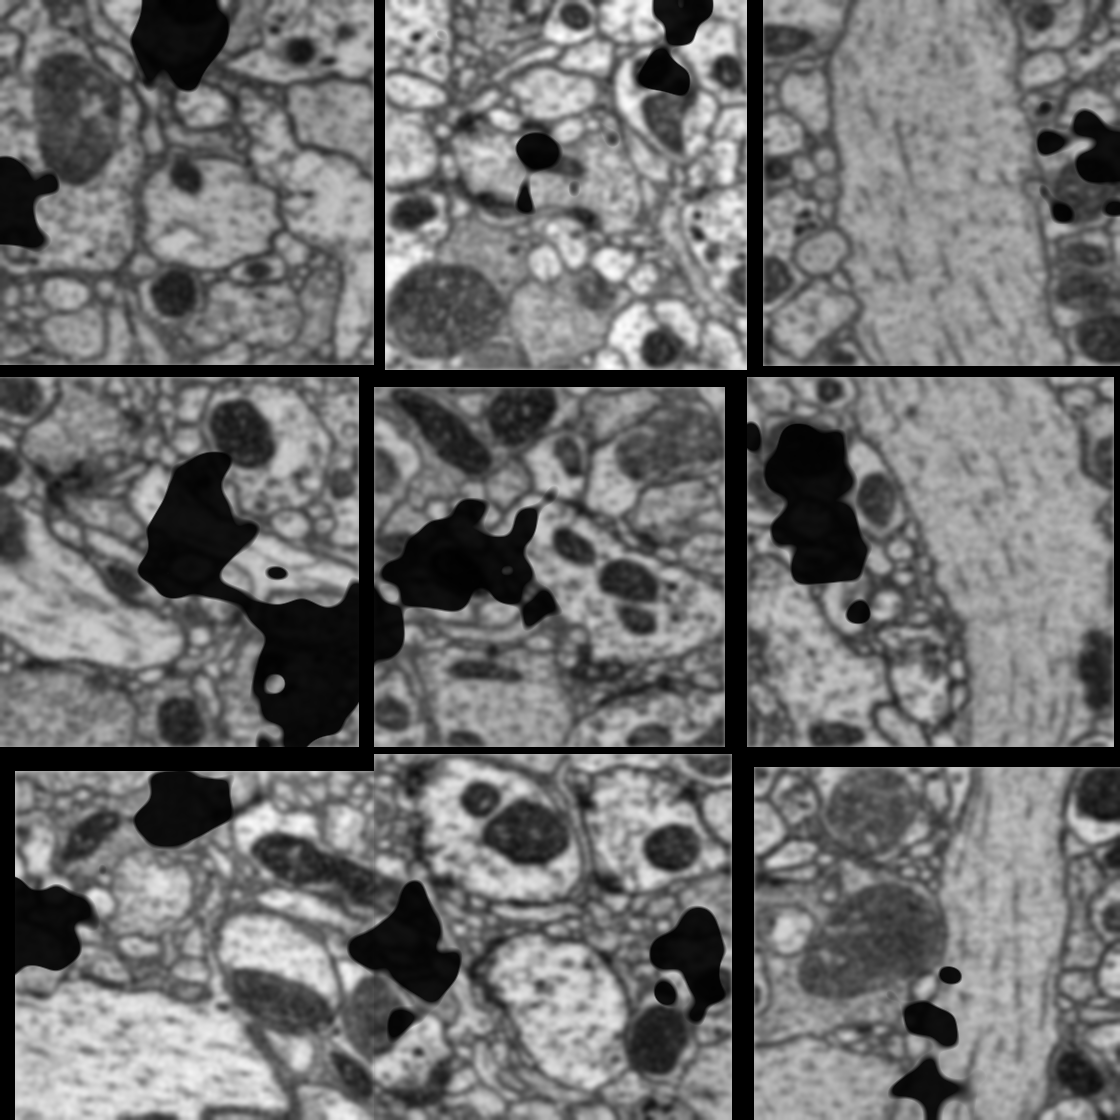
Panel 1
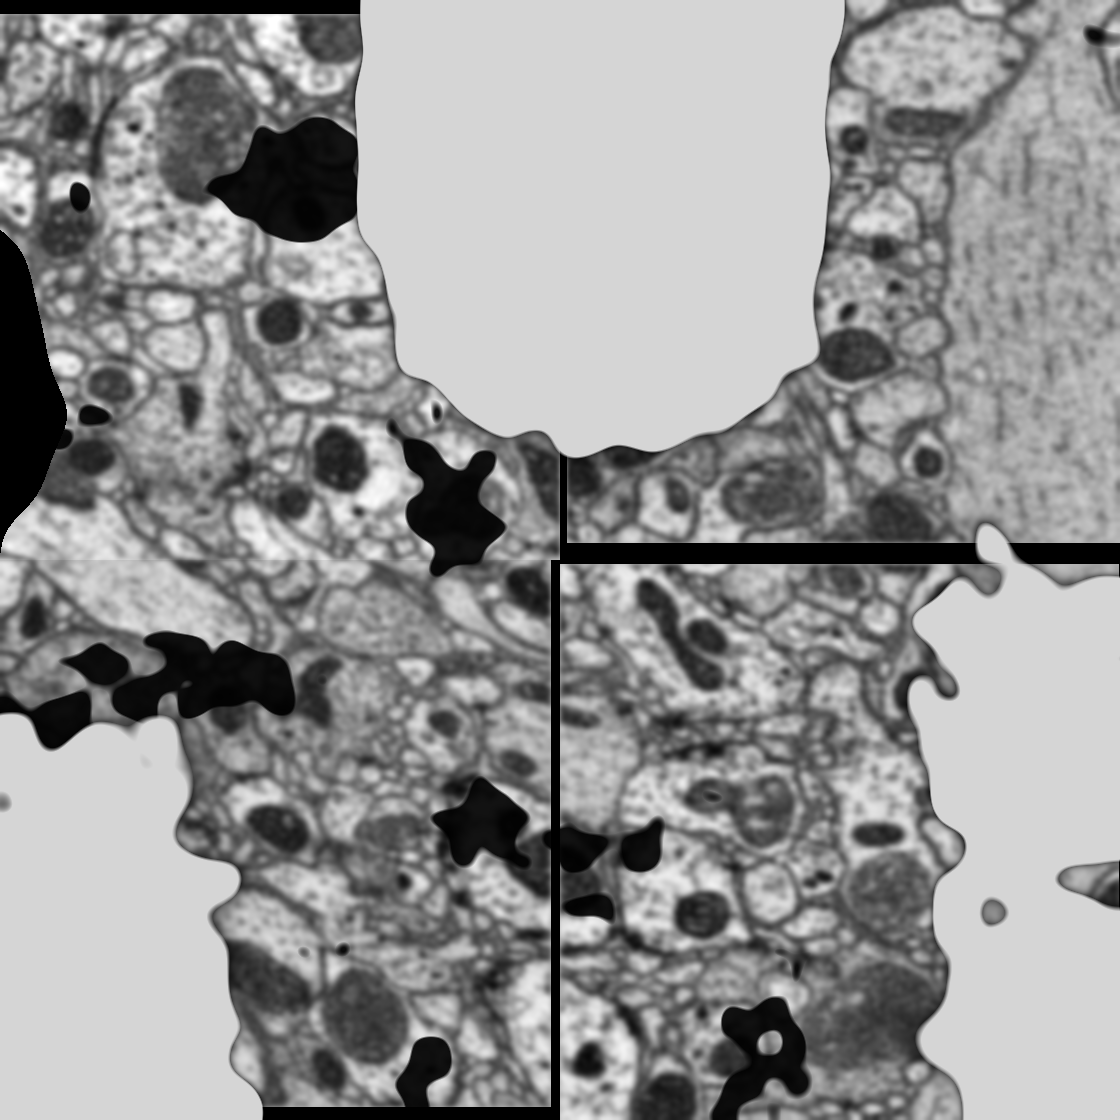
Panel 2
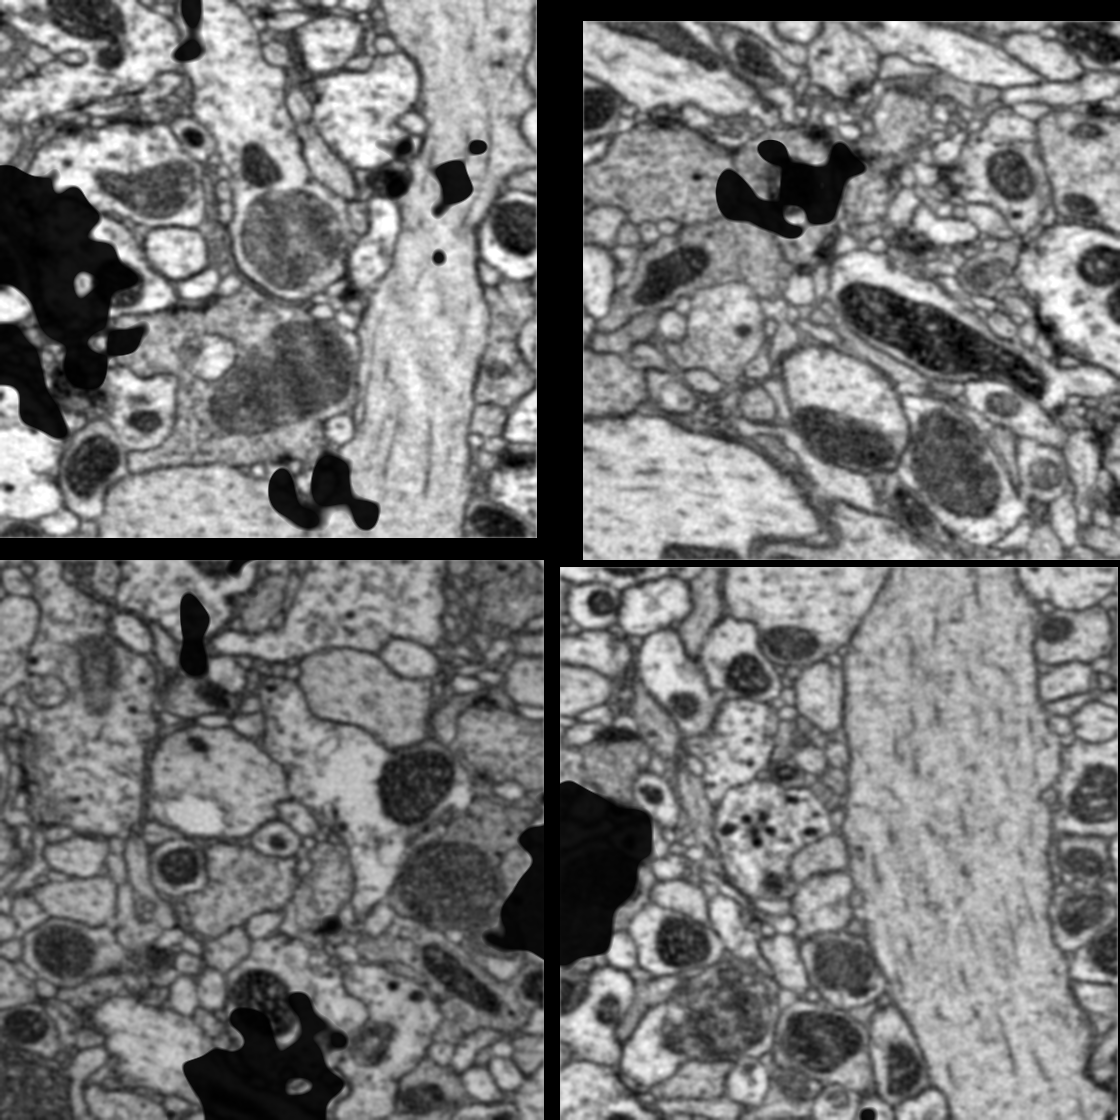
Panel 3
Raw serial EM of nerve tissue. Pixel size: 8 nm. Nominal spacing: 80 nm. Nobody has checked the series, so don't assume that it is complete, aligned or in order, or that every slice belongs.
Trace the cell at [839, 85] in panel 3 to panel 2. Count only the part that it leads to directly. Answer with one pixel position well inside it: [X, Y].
[298, 582]

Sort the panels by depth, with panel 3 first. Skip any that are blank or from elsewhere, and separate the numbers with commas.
3, 1, 2

